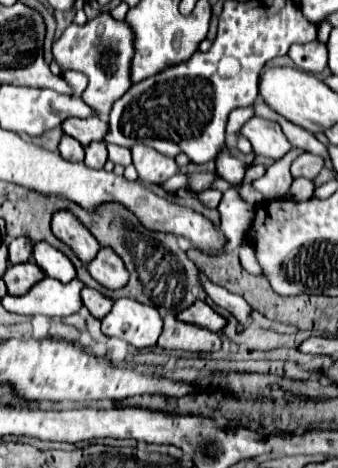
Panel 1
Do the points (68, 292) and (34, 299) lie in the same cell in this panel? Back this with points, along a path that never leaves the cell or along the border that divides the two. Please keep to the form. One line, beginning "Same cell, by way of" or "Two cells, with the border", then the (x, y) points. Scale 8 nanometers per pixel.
Same cell, by way of (51, 306)

